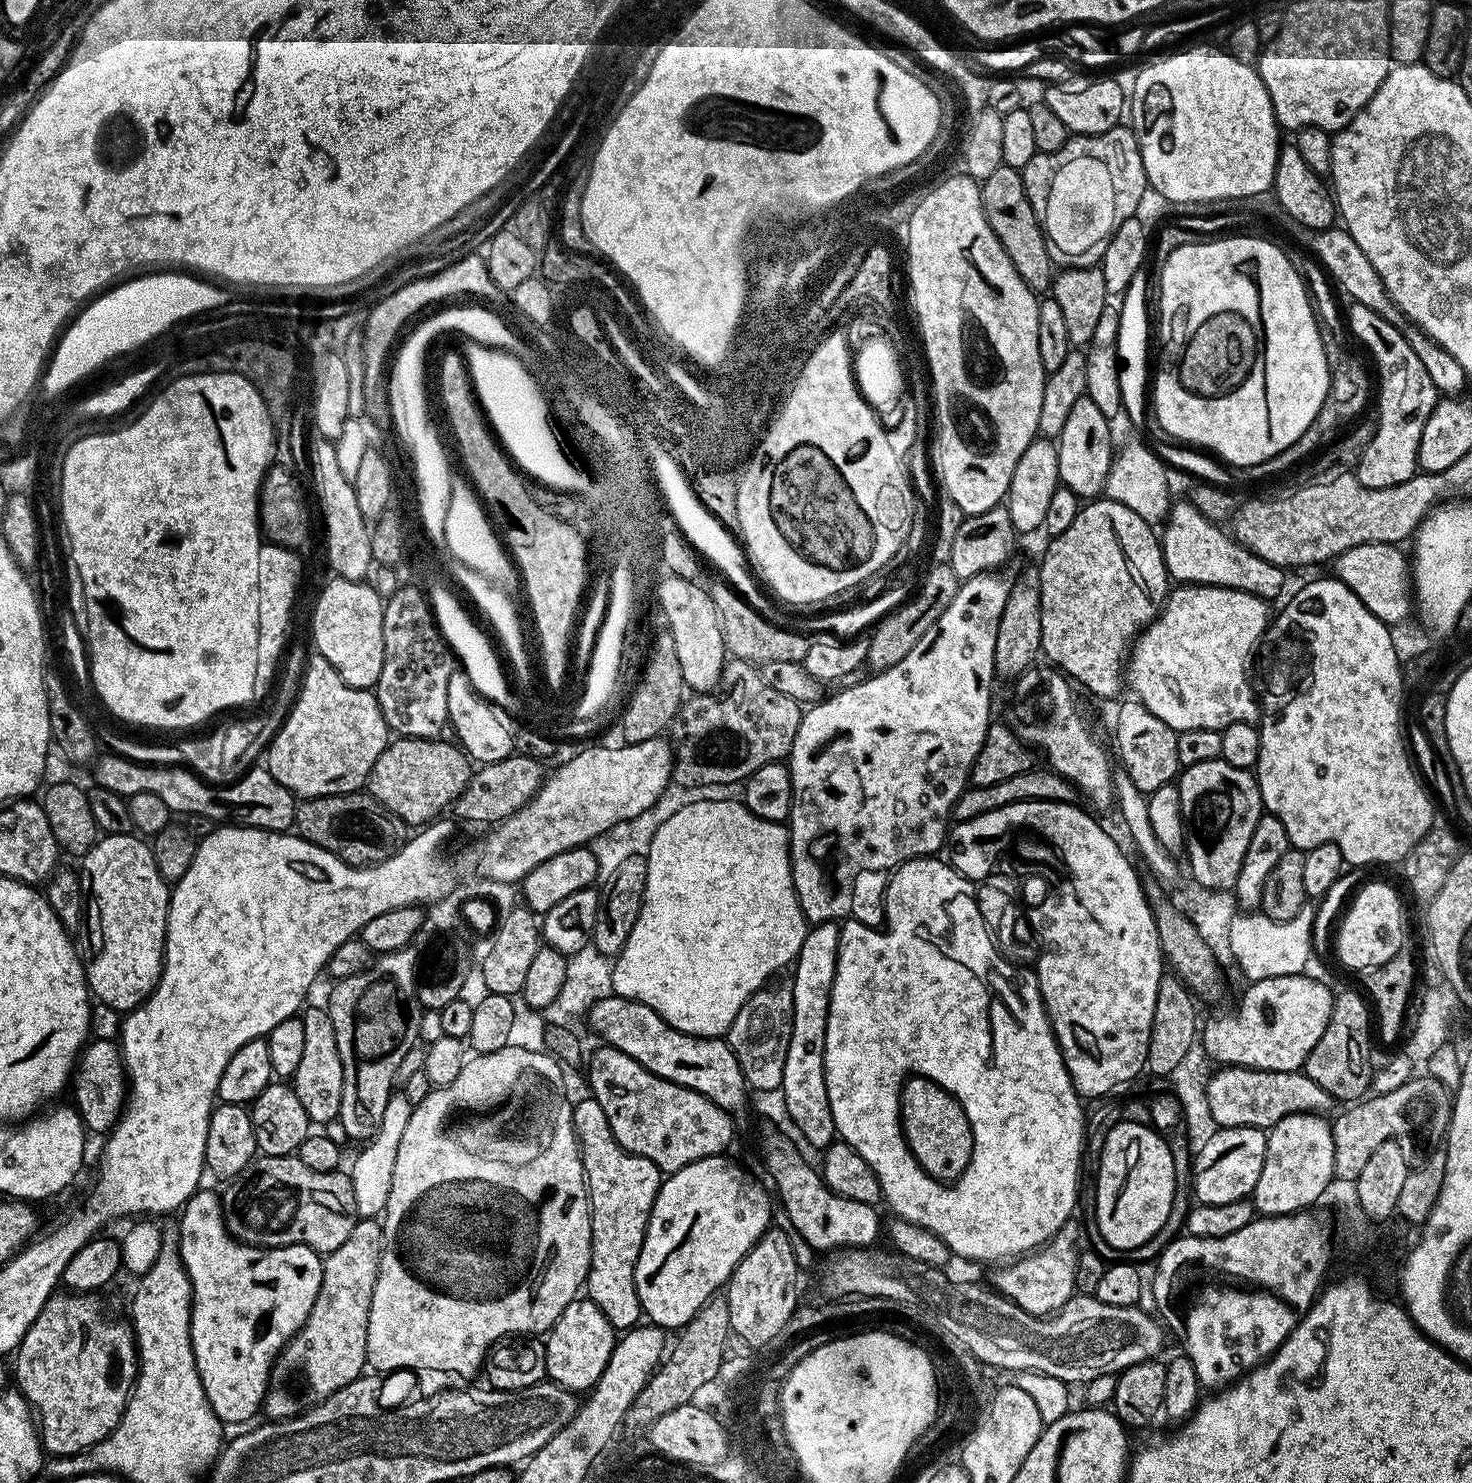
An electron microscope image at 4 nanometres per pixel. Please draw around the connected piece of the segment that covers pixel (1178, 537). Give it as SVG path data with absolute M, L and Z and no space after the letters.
M1190 502L1173 503L1162 529L1164 565L1173 581L1213 584L1215 588L1233 588L1265 598L1273 598L1284 588L1285 569L1242 547L1221 525L1206 519Z

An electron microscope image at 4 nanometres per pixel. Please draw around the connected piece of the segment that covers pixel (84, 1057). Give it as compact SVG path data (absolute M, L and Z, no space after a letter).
M93 1039L85 1043L80 1059L72 1073L70 1093L76 1101L74 1107L84 1120L89 1133L107 1134L120 1120L120 1113L126 1103L126 1073L124 1057L120 1055L120 1045L116 1040Z

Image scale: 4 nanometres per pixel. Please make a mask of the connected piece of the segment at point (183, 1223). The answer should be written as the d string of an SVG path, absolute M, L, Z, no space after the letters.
M198 1190L184 1203L180 1216L178 1247L180 1260L192 1283L192 1321L190 1338L194 1362L198 1366L200 1381L206 1398L216 1417L225 1425L247 1425L255 1412L264 1406L268 1389L268 1375L276 1356L292 1339L310 1314L318 1286L322 1286L324 1261L321 1253L304 1244L291 1244L285 1248L258 1248L254 1244L241 1244L228 1233L224 1224L224 1210L219 1195Z

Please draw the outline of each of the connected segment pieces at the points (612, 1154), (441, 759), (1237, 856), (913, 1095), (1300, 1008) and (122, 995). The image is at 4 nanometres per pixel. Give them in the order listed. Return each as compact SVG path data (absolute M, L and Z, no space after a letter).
M577 1099L572 1106L572 1121L576 1140L580 1143L584 1179L588 1182L588 1203L592 1205L592 1257L588 1267L586 1296L595 1302L602 1314L606 1314L613 1329L631 1330L642 1320L642 1309L636 1289L636 1263L642 1250L656 1195L660 1192L662 1173L658 1166L654 1166L654 1162L650 1162L650 1158L642 1158L638 1154L628 1152L616 1141L610 1130L610 1122L606 1122L606 1110L602 1110L597 1100Z
M399 737L393 739L378 756L366 790L412 828L423 827L437 819L456 800L472 776L473 767L467 753L455 743Z
M1222 759L1198 762L1198 766L1179 773L1178 787L1180 817L1184 823L1183 851L1188 852L1191 879L1216 892L1235 889L1254 826L1258 826L1266 812L1255 775L1247 768L1230 766L1230 762Z
M919 1074L913 1079L905 1080L900 1094L900 1127L904 1130L904 1140L908 1144L908 1149L927 1176L933 1176L941 1182L954 1182L966 1170L974 1151L972 1124L963 1106L940 1085Z
M1308 975L1274 977L1251 982L1233 1008L1216 1008L1205 1020L1203 1017L1198 1040L1201 1045L1204 1043L1205 1054L1216 1063L1216 1066L1257 1068L1267 1072L1301 1071L1306 1058L1310 1058L1310 1050L1318 1046L1318 1038L1326 1034L1334 999L1334 992L1331 992L1322 981Z
M136 834L101 835L79 861L78 875L84 895L84 922L78 933L78 955L84 965L88 991L99 1003L127 1014L144 1003L160 981L168 925L169 881L158 874L149 841Z

